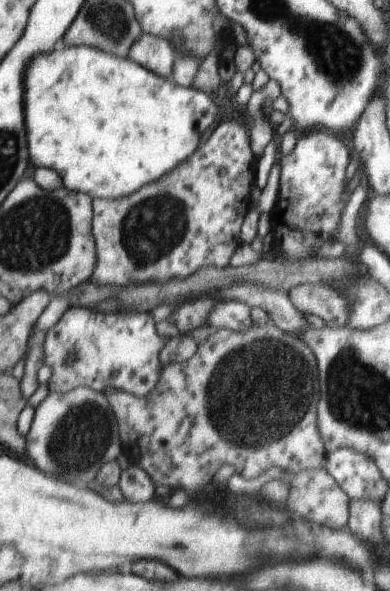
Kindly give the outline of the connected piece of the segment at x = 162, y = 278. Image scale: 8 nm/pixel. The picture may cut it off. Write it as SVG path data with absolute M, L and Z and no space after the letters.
M223 120L213 134L200 146L196 153L193 153L187 161L180 163L177 170L171 170L169 174L165 174L163 178L159 178L155 182L151 182L147 186L143 186L141 190L125 198L116 198L115 200L103 200L102 198L92 199L92 233L95 235L97 264L93 270L92 277L96 284L115 284L115 286L141 286L145 282L155 282L155 284L165 284L173 278L187 278L200 269L207 266L212 268L225 268L229 266L229 260L235 252L235 246L241 242L239 234L241 234L241 224L245 214L249 212L249 194L251 194L251 186L255 182L255 174L258 174L257 164L255 164L255 154L253 154L252 144L249 144L249 134L247 128L243 124L239 124L239 120Z

